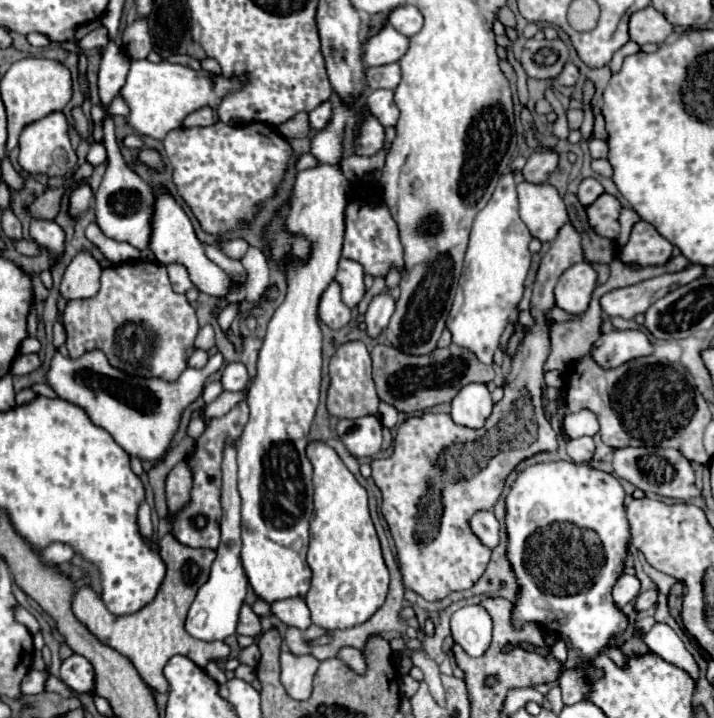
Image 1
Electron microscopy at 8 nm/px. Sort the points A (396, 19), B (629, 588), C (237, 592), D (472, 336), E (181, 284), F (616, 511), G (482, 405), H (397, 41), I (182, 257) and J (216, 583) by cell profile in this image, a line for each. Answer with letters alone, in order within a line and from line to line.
A
B
C J
D
E
F
G
H
I

